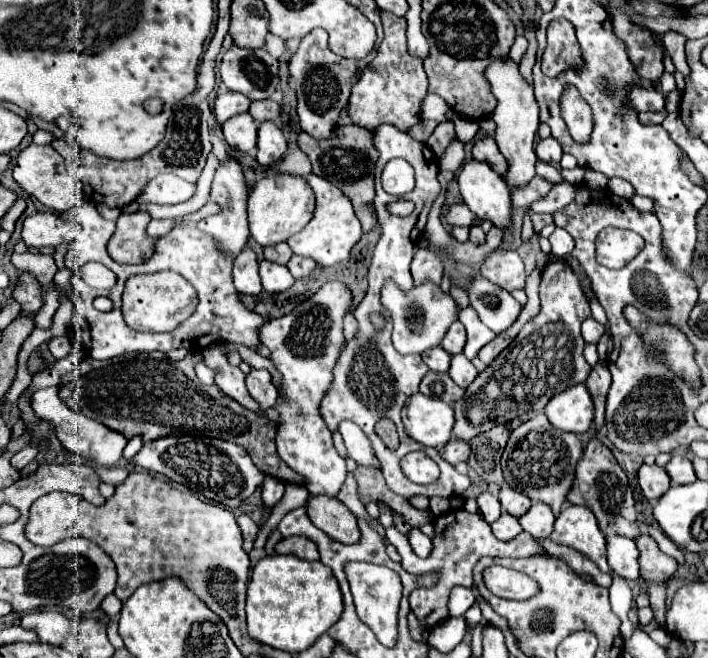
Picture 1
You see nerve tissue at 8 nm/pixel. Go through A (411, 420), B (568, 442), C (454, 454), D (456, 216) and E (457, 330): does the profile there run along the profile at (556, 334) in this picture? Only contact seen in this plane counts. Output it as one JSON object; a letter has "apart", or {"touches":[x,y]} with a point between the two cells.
{"A":{"touches":[454,421]},"B":{"touches":[535,413]},"C":{"touches":[460,439]},"D":"apart","E":"apart"}

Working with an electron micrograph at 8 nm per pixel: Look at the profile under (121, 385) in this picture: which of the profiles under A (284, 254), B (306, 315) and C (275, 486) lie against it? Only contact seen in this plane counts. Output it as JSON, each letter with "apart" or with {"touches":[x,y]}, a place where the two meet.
{"A":"apart","B":{"touches":[283,460]},"C":{"touches":[275,477]}}

